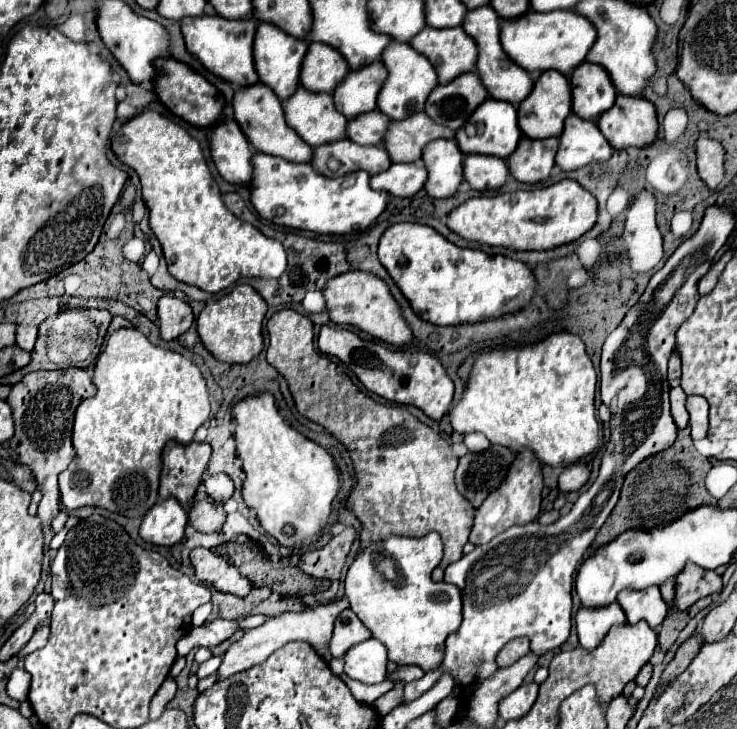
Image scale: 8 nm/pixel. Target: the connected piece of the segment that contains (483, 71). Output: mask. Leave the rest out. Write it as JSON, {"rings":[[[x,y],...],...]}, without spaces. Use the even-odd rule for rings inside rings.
{"rings":[[[484,6],[484,8],[478,8],[478,10],[470,10],[464,24],[462,24],[462,28],[478,44],[478,76],[480,76],[480,80],[484,80],[484,88],[490,92],[490,96],[496,98],[496,100],[510,102],[510,104],[524,102],[530,96],[532,88],[534,88],[534,78],[524,68],[514,64],[508,58],[508,54],[502,50],[502,44],[500,44],[500,18],[496,16],[494,8]]]}

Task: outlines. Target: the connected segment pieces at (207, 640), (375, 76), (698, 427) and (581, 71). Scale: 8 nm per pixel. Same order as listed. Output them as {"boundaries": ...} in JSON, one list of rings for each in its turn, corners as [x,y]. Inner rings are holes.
{"boundaries":[[[[216,618],[210,624],[204,624],[200,628],[192,628],[186,636],[178,640],[176,644],[177,656],[185,657],[194,646],[214,648],[220,642],[224,642],[226,638],[230,638],[236,630],[240,630],[238,622],[224,620],[224,618]]],[[[382,62],[370,64],[362,70],[348,72],[340,88],[334,90],[332,98],[336,110],[340,110],[348,120],[376,110],[376,98],[388,78],[388,70]]],[[[688,396],[688,412],[690,412],[690,430],[694,440],[702,440],[708,436],[708,402],[704,396]]],[[[592,62],[580,64],[572,78],[572,112],[584,120],[598,120],[616,102],[616,88],[604,68]]]]}

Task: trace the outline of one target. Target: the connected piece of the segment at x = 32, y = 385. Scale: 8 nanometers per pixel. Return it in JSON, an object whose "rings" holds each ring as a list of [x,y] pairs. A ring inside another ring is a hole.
{"rings":[[[68,368],[68,370],[42,370],[42,372],[30,372],[24,376],[18,384],[14,384],[8,404],[12,406],[14,426],[16,434],[10,440],[12,450],[20,456],[20,462],[30,466],[38,480],[38,488],[42,490],[42,500],[38,504],[38,518],[42,524],[42,530],[48,530],[56,514],[60,512],[58,500],[58,474],[68,468],[68,464],[74,458],[72,448],[72,424],[74,424],[74,412],[78,404],[86,396],[94,396],[96,386],[90,378],[90,374],[82,368]]]}

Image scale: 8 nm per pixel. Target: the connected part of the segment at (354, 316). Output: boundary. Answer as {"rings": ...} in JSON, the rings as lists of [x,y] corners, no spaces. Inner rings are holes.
{"rings":[[[360,270],[344,272],[328,282],[328,286],[324,288],[324,296],[326,296],[326,310],[330,314],[330,320],[336,324],[356,326],[362,332],[394,346],[408,346],[414,340],[412,330],[408,328],[408,322],[400,312],[400,304],[394,300],[384,280],[380,280],[374,274]]]}

